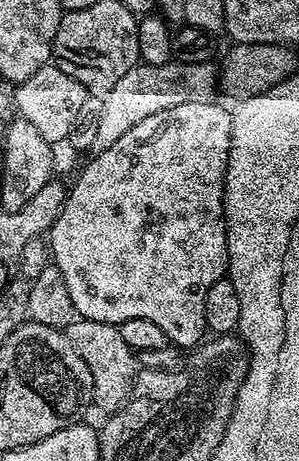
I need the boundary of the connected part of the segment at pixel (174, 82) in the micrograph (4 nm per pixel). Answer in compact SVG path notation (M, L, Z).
M173 59L164 65L148 65L138 63L110 91L103 94L100 102L99 119L96 122L98 131L92 149L99 151L106 147L114 147L130 127L142 123L142 119L150 119L150 115L158 115L158 111L170 111L170 107L182 107L182 103L202 103L211 101L218 93L218 69L215 64L182 63Z

